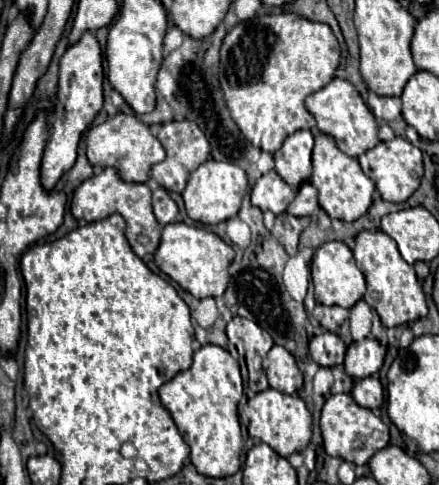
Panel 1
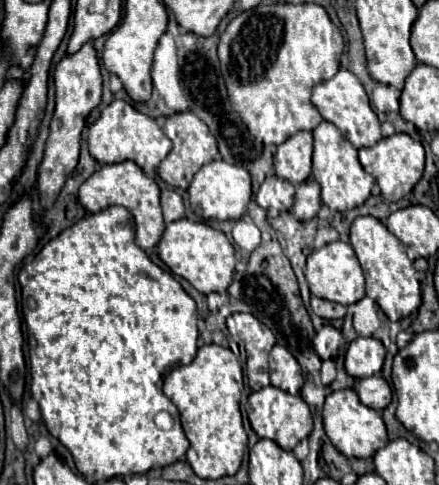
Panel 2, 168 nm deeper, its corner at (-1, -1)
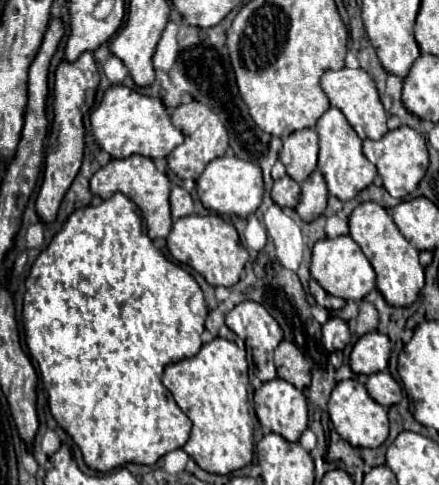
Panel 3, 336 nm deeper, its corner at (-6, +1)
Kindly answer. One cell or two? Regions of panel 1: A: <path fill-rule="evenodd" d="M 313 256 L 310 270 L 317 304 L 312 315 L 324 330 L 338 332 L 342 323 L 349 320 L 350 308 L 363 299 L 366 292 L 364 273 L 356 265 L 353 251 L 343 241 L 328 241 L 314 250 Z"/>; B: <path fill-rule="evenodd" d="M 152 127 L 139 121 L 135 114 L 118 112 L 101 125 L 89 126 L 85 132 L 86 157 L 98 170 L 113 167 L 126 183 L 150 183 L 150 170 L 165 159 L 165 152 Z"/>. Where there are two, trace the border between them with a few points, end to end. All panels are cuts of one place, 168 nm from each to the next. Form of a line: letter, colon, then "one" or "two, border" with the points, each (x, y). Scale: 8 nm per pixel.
A: two, border (317, 303), (336, 304), (348, 310)
B: one

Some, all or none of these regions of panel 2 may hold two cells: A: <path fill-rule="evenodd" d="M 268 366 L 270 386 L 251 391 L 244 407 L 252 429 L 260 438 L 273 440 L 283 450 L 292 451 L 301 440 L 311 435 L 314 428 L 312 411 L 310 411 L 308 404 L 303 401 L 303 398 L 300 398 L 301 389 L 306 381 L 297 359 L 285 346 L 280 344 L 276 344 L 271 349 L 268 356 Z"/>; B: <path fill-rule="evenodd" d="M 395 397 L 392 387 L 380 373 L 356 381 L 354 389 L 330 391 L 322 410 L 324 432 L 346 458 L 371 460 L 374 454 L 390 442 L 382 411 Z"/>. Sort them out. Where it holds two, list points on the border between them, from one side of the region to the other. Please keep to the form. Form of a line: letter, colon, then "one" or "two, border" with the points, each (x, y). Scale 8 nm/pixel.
A: two, border (270, 385), (272, 384), (290, 393), (299, 395)
B: two, border (354, 389), (364, 405), (372, 407), (381, 413)

